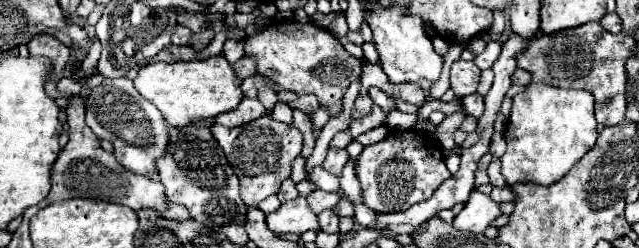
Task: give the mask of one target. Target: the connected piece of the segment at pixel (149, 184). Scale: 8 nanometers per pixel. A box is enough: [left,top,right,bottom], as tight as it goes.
[37,94,167,212]

